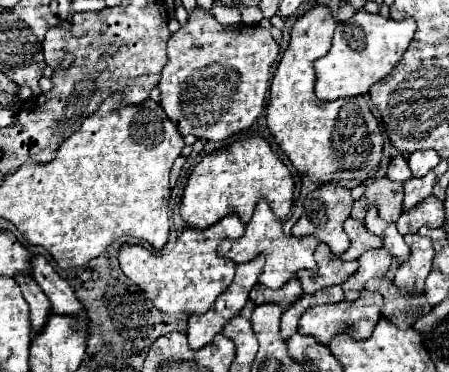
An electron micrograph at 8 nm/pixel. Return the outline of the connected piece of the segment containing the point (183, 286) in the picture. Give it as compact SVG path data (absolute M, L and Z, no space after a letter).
M226 215L222 221L210 225L208 229L186 227L178 237L172 251L160 253L150 251L142 245L122 245L118 251L120 269L128 279L132 279L152 303L166 313L206 313L216 297L232 283L236 265L218 257L218 245L224 237L238 239L244 233L244 223L238 215Z

